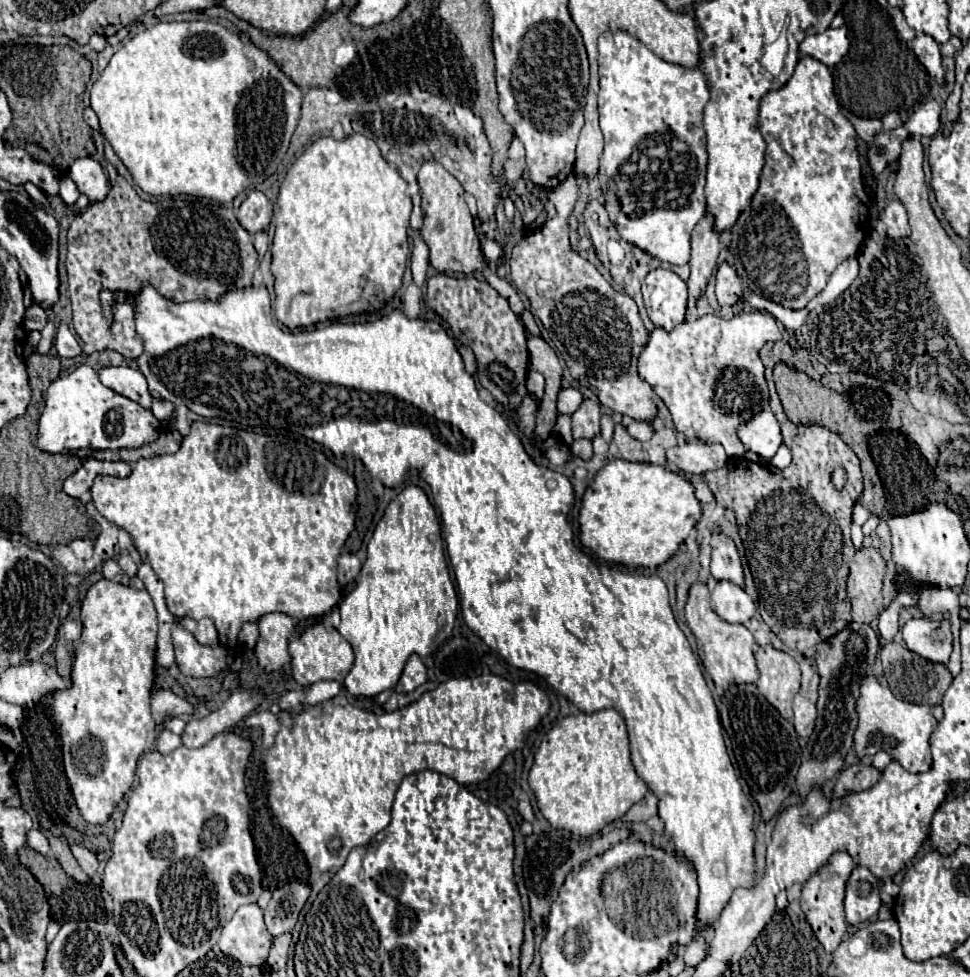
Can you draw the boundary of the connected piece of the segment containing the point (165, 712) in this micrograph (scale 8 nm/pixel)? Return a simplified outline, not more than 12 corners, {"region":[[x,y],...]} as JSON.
{"region":[[154,690],[152,716],[162,724],[170,716],[194,714],[194,706],[172,690]]}

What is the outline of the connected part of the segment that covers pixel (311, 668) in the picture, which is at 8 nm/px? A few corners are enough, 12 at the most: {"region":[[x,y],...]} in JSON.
{"region":[[320,622],[289,643],[292,674],[302,686],[342,682],[352,646]]}

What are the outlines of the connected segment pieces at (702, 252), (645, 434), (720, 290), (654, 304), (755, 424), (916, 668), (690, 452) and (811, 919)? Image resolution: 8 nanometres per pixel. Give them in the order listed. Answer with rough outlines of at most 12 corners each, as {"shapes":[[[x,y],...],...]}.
{"shapes":[[[706,214],[692,232],[688,308],[714,274],[720,244]],[[630,420],[628,432],[638,440],[654,434],[654,420]],[[730,264],[716,272],[716,298],[732,306],[742,298],[742,282]],[[652,270],[642,296],[654,326],[672,330],[686,316],[686,282]],[[770,408],[740,426],[738,438],[768,460],[784,442]],[[896,642],[880,648],[896,698],[936,706],[952,682],[946,666]],[[684,444],[668,462],[690,474],[726,464],[720,444]],[[836,852],[802,888],[800,908],[826,952],[846,934],[854,862]]]}

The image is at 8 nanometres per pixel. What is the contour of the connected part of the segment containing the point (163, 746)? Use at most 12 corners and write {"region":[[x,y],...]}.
{"region":[[162,730],[156,740],[160,754],[170,754],[180,746],[180,736]]}

